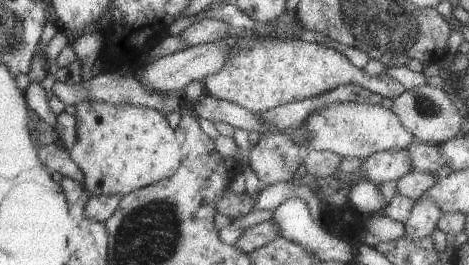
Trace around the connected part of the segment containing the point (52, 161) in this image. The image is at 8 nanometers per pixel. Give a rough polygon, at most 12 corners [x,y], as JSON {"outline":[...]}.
{"outline":[[42,144],[38,158],[53,172],[84,184],[82,169],[69,150]]}

